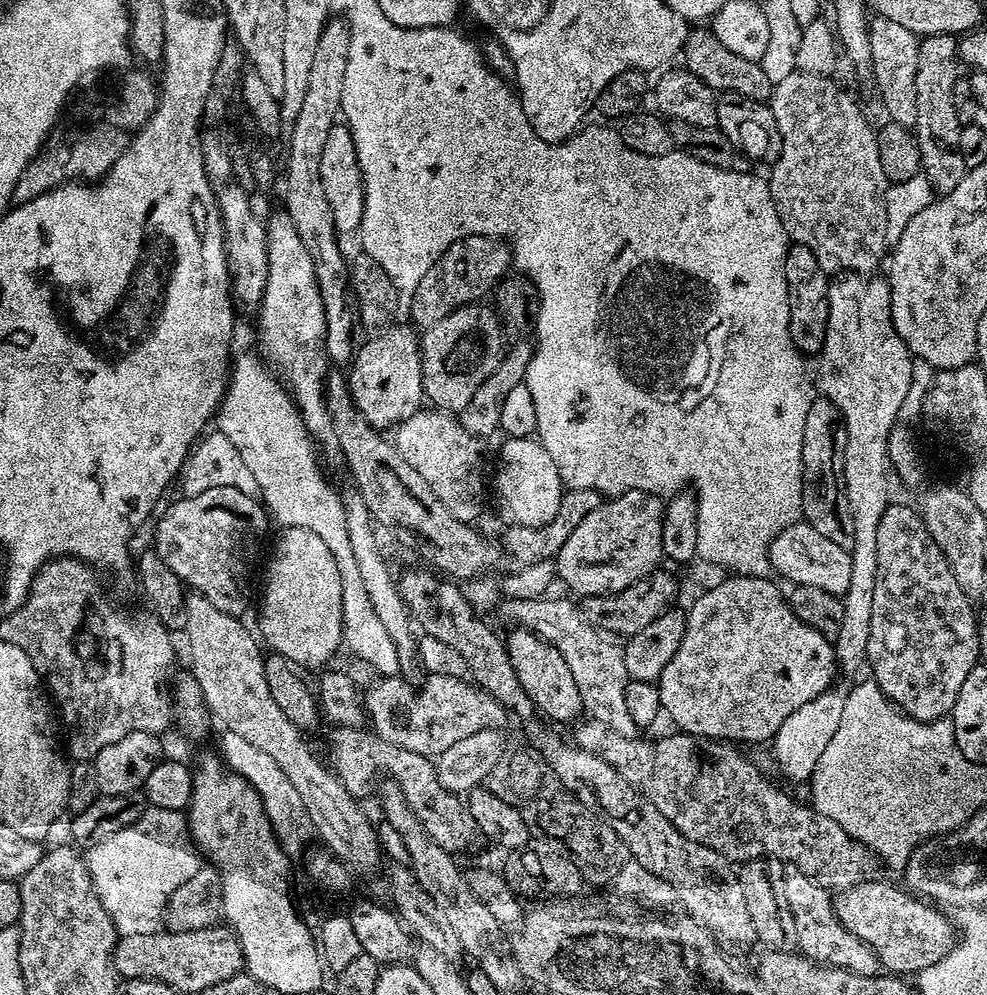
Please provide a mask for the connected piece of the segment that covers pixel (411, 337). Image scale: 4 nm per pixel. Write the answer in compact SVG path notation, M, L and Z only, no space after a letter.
M397 323L390 330L365 339L365 344L355 349L350 361L352 373L349 371L346 376L348 389L362 418L377 430L395 429L400 421L421 411L426 400L422 386L420 336L415 327L405 324Z

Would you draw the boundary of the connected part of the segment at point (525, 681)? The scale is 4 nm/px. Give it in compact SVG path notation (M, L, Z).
M519 626L511 630L513 632L506 636L510 666L514 666L514 674L518 674L518 682L522 682L522 690L526 690L526 694L532 699L535 711L545 712L540 714L549 721L557 720L552 721L557 725L564 724L567 720L575 721L575 716L581 715L584 703L580 697L578 682L574 682L574 674L570 674L570 666L566 666L566 658L562 658L562 654L558 654L552 644L547 644L533 632L527 632Z

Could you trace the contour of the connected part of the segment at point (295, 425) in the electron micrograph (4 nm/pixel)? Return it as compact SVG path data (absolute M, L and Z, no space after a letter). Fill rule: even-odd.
M240 356L237 360L235 357L231 361L224 396L220 399L220 407L214 417L215 427L226 434L230 442L234 442L238 455L254 473L260 487L259 499L271 519L273 516L280 523L281 529L311 530L318 534L318 538L322 538L322 542L326 542L330 554L334 554L334 562L342 578L342 640L346 648L352 651L351 655L362 662L370 662L377 677L395 676L400 672L398 654L390 634L382 630L382 622L378 622L374 606L370 606L370 594L359 587L362 574L358 574L354 552L350 550L341 495L338 492L336 494L324 481L316 456L312 453L310 437L300 422L300 413L296 411L285 389L277 383L273 373L253 356Z

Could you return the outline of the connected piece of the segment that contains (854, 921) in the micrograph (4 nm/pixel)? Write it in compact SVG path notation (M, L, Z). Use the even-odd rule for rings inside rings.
M869 878L861 884L850 886L846 890L835 893L832 900L834 914L838 922L866 944L878 958L881 969L888 974L915 974L926 970L926 966L934 966L952 949L954 943L954 928L951 921L942 916L937 907L931 906L923 899L917 898L911 891L903 892L890 884L883 884L877 878Z

